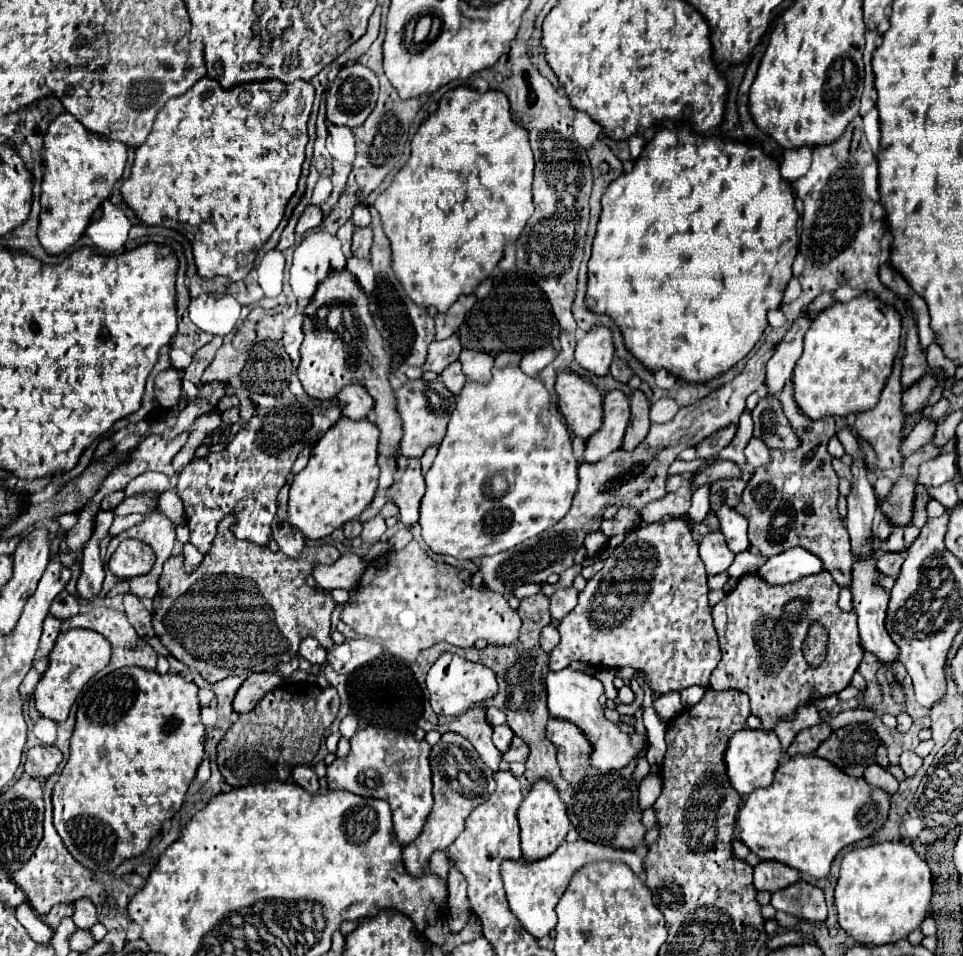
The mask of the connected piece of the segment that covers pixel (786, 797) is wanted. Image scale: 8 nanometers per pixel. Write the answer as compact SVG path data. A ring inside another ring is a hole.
M794 756L780 762L774 782L746 796L736 818L736 838L760 860L782 862L814 878L830 872L834 856L848 844L874 834L888 818L890 796L870 788L864 778L842 774L818 756Z

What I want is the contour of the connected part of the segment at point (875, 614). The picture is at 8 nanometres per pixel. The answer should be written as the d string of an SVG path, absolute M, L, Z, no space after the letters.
M874 552L870 556L870 560L856 560L854 562L854 570L852 570L852 596L854 596L854 612L858 616L858 630L860 630L860 640L862 640L862 648L872 652L882 666L886 668L886 678L890 682L890 696L894 702L898 704L906 704L906 692L902 690L902 686L898 684L896 676L892 674L892 664L898 660L898 646L894 646L890 634L886 632L884 626L884 618L886 618L886 606L888 606L888 592L884 588L880 588L874 580L880 576L880 572L876 570L876 560L878 560L878 552Z

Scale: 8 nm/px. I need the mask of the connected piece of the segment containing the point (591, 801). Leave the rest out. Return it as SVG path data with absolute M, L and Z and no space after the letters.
M632 762L630 766L614 774L602 774L594 770L594 776L586 776L582 778L582 782L578 782L578 786L572 786L572 796L566 802L568 818L584 840L600 842L600 844L616 846L624 850L642 846L646 830L640 822L638 788L632 780L634 768L636 768L636 762Z

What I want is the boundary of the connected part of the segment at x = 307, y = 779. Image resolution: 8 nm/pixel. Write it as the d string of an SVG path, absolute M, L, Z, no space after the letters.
M296 766L292 770L292 780L302 786L304 790L308 790L310 794L318 792L318 776L310 766Z

